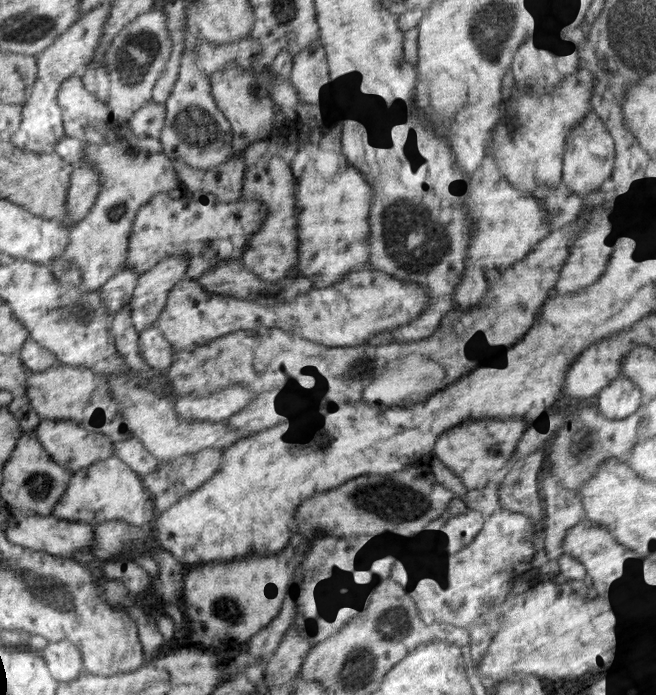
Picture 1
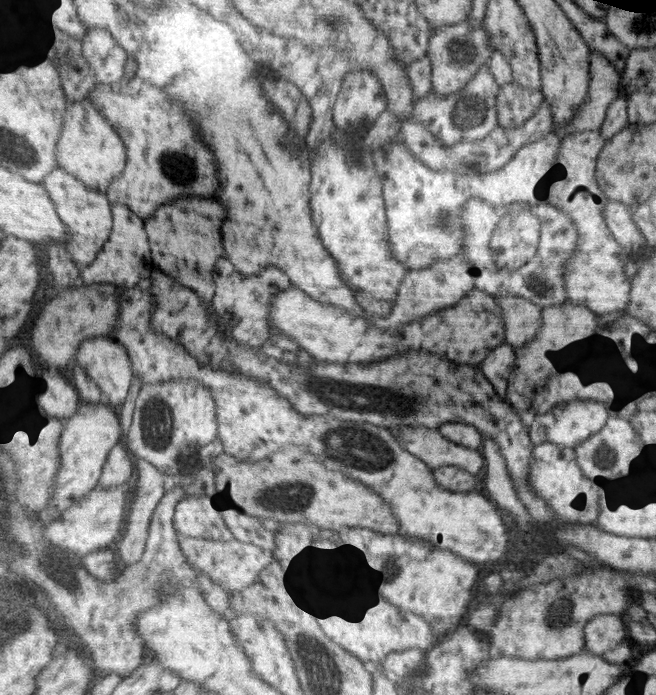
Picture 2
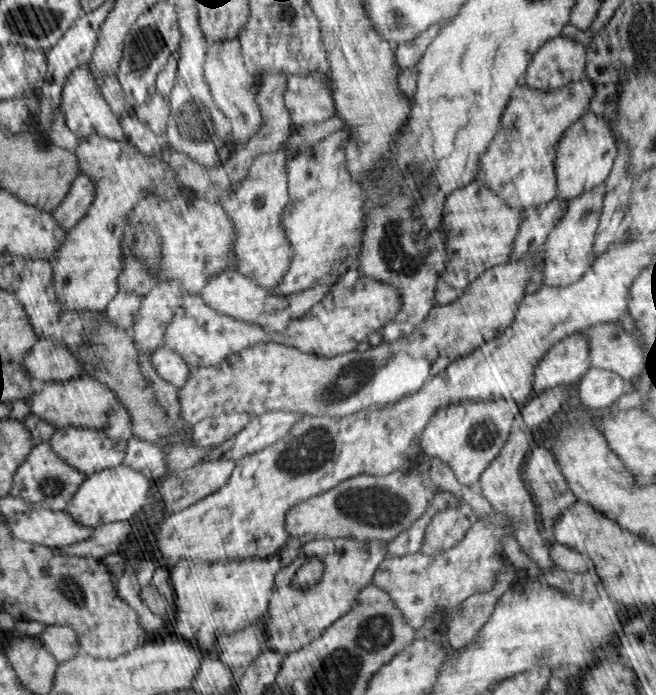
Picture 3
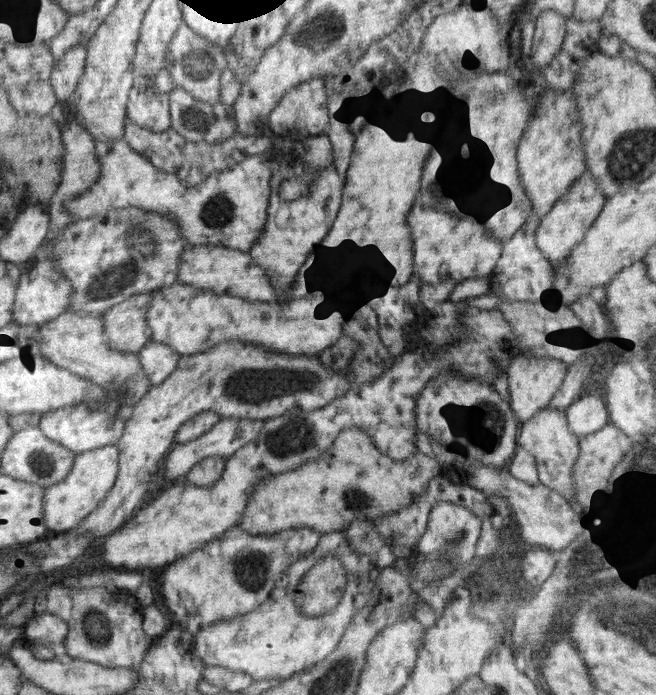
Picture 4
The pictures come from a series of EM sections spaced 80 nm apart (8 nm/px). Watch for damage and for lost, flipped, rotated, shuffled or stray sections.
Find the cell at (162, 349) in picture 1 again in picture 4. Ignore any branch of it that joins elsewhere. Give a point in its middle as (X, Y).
(159, 361)

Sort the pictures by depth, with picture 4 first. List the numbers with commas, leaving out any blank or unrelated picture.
4, 2, 3, 1

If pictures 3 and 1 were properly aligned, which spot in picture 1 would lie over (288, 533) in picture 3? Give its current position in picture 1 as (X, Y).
(292, 527)

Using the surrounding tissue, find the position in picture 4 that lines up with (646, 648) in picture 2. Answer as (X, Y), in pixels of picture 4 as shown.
(9, 649)

